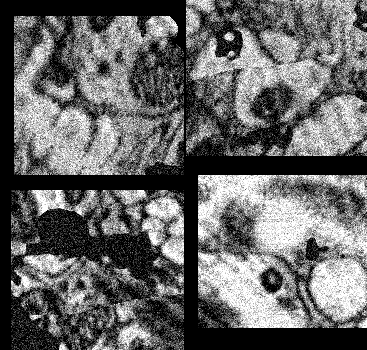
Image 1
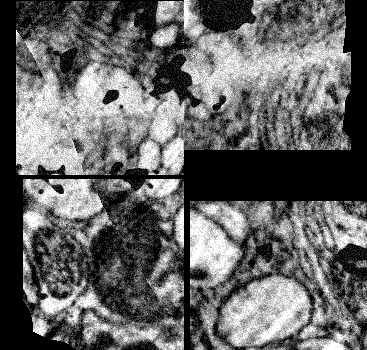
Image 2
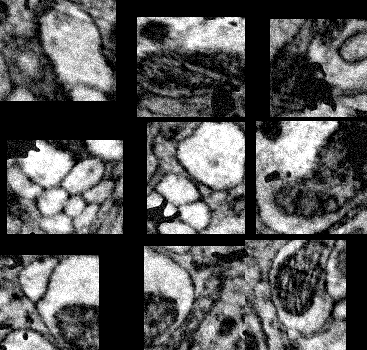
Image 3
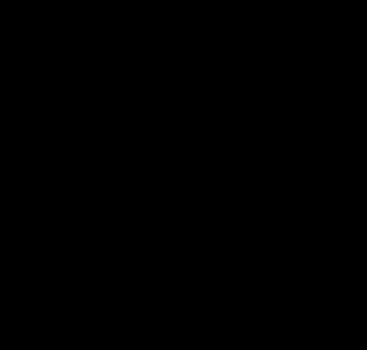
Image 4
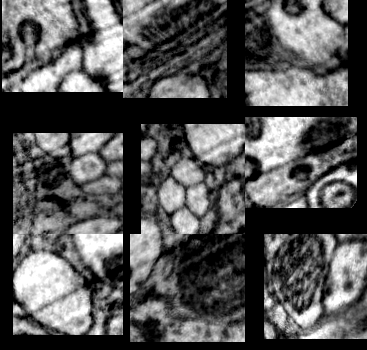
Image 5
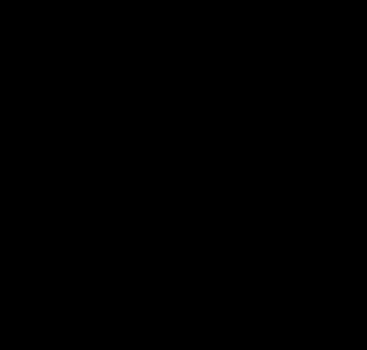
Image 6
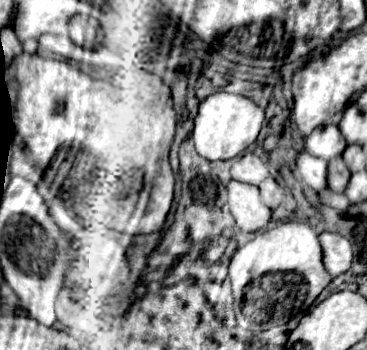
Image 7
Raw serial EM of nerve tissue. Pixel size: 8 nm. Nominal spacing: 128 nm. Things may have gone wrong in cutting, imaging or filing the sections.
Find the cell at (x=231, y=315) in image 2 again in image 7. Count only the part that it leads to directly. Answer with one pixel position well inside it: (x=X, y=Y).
(x=342, y=319)

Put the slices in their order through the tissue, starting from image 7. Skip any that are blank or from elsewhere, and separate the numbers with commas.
7, 3, 1, 5, 2

